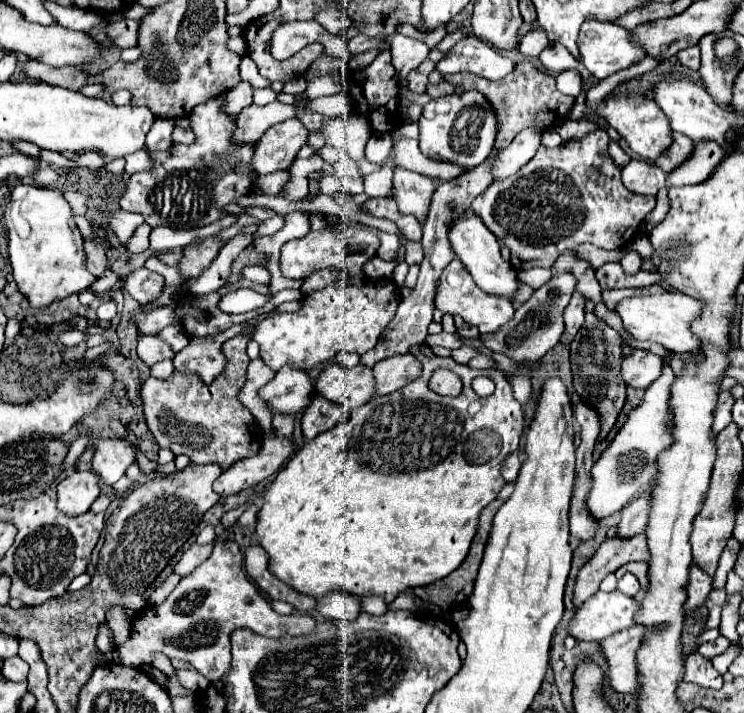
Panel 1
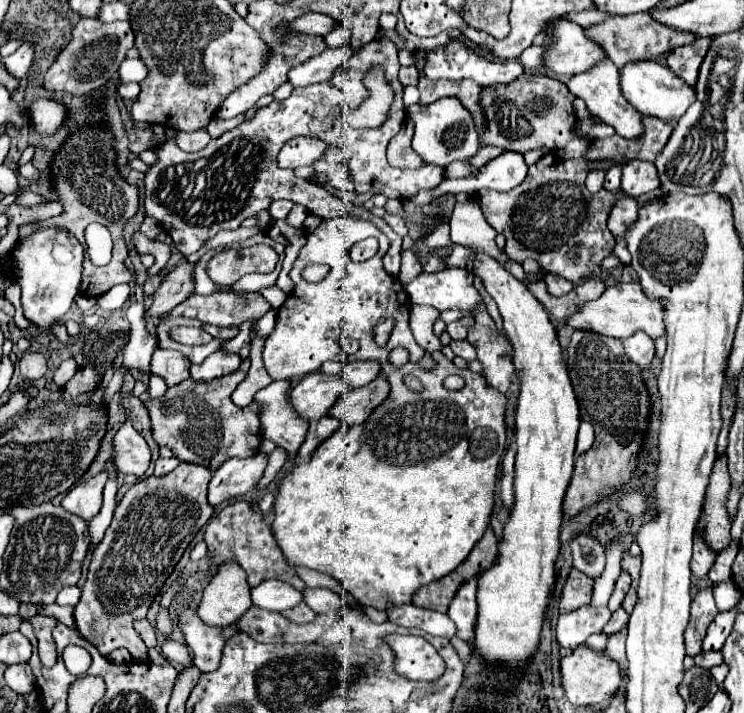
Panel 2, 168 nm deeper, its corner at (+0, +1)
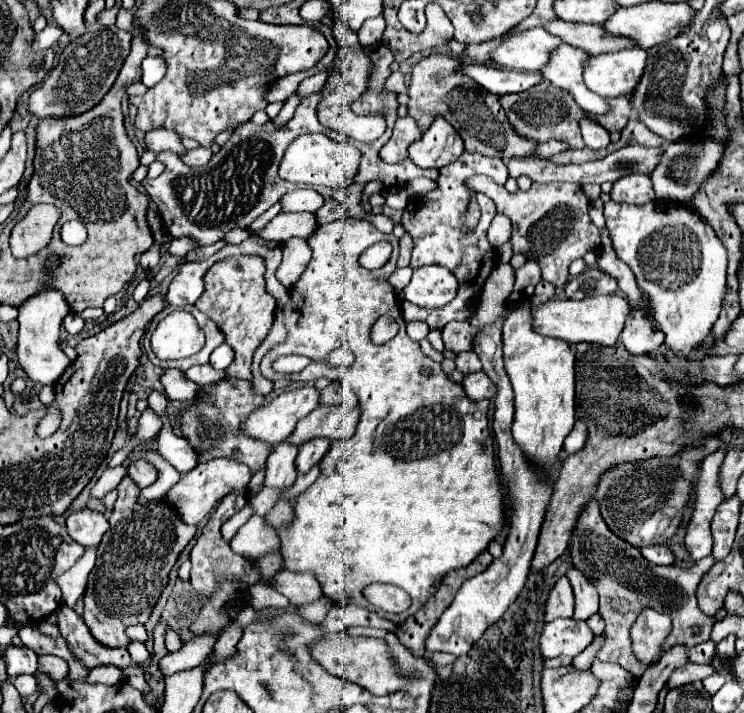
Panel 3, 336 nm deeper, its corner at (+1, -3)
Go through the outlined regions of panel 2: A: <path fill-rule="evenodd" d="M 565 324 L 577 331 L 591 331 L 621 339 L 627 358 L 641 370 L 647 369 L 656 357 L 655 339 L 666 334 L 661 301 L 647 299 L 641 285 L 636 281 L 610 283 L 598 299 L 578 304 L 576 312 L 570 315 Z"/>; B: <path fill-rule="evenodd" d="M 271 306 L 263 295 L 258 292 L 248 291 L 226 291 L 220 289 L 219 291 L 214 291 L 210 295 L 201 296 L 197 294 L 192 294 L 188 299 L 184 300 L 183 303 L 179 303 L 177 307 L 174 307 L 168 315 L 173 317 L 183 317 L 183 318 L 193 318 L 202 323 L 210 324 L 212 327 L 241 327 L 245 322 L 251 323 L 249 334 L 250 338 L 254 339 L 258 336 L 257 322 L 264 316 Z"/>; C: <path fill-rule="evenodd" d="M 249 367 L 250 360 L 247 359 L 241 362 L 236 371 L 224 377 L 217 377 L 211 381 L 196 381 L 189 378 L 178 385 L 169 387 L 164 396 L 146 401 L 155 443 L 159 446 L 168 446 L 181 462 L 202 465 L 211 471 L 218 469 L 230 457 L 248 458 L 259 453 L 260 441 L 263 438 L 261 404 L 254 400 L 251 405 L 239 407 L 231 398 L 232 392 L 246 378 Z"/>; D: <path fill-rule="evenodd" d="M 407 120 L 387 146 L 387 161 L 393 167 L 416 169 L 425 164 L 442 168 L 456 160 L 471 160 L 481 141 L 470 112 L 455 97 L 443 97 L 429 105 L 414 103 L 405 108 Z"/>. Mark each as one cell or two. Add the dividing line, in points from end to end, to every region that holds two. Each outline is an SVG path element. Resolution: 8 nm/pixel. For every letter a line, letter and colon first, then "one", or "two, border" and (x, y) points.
A: two, border (622, 340), (638, 330), (642, 330), (654, 340)
B: one
C: one
D: two, border (407, 119), (413, 123), (414, 128), (410, 141), (411, 148), (424, 164)

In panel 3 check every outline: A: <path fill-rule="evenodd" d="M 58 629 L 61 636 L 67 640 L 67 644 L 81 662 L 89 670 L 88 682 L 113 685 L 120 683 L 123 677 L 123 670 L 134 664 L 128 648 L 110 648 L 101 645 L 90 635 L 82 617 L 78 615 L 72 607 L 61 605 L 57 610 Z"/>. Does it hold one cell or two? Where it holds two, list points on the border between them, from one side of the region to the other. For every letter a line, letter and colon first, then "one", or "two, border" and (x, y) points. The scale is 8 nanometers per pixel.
A: two, border (89, 670), (99, 664), (114, 664), (122, 670)

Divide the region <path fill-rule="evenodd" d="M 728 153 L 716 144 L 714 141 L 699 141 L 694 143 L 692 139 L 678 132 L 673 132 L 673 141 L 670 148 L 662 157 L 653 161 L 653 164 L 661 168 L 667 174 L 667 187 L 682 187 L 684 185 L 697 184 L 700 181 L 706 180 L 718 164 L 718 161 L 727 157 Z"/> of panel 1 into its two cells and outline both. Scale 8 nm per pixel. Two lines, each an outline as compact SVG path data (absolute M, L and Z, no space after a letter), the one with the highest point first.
M673 132L673 141L670 148L662 157L653 161L653 164L661 168L665 174L671 174L679 165L685 164L687 159L694 152L695 143L688 136Z
M699 141L695 143L694 152L691 153L685 164L667 175L667 187L682 187L697 184L706 180L718 164L718 161L727 157L728 153L714 141Z

